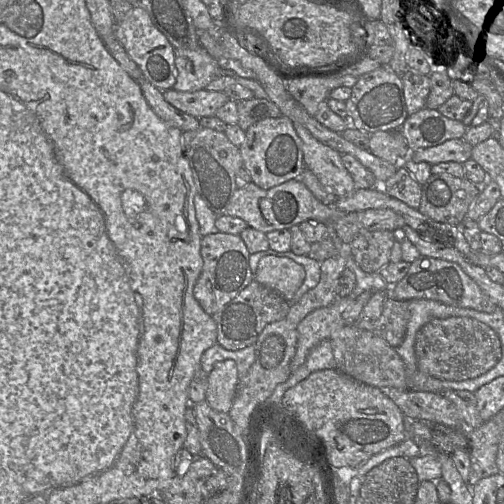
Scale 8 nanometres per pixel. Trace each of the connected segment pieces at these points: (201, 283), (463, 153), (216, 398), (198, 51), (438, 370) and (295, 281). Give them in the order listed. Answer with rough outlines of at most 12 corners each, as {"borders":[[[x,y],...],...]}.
{"borders":[[[240,235],[202,237],[194,296],[212,316],[253,280]],[[463,138],[411,151],[414,162],[464,164],[473,146]],[[216,363],[207,376],[206,401],[228,413],[237,384],[236,363]],[[200,45],[176,49],[173,89],[205,89],[223,76]],[[471,317],[418,331],[422,373],[464,381],[502,357],[497,333]],[[271,249],[254,279],[291,301],[304,268]]]}

